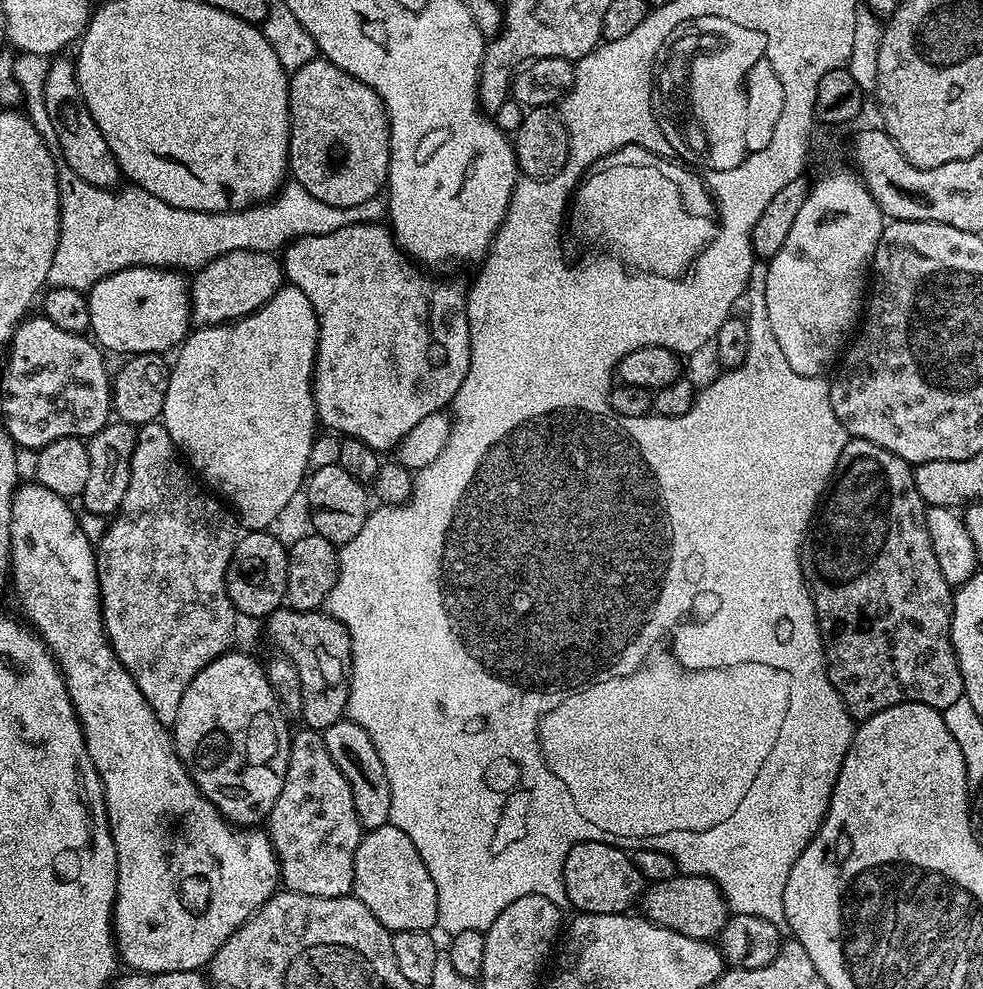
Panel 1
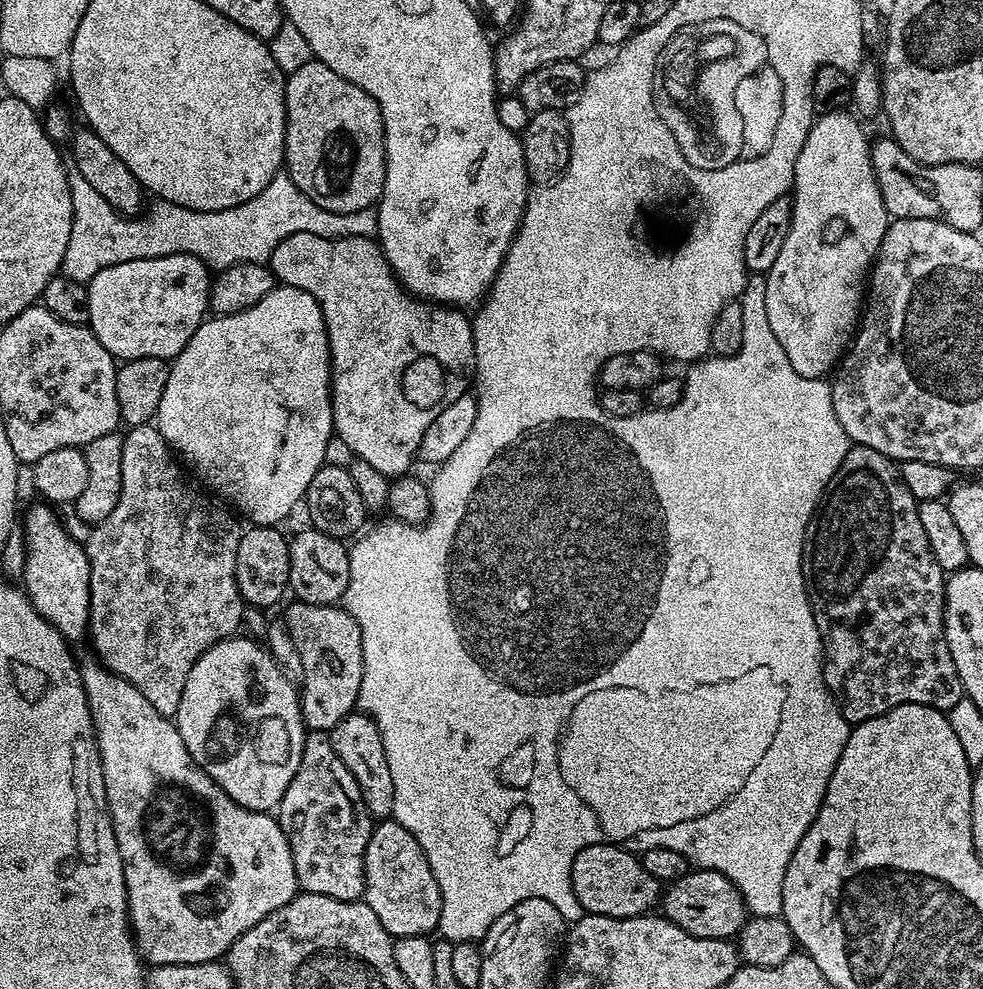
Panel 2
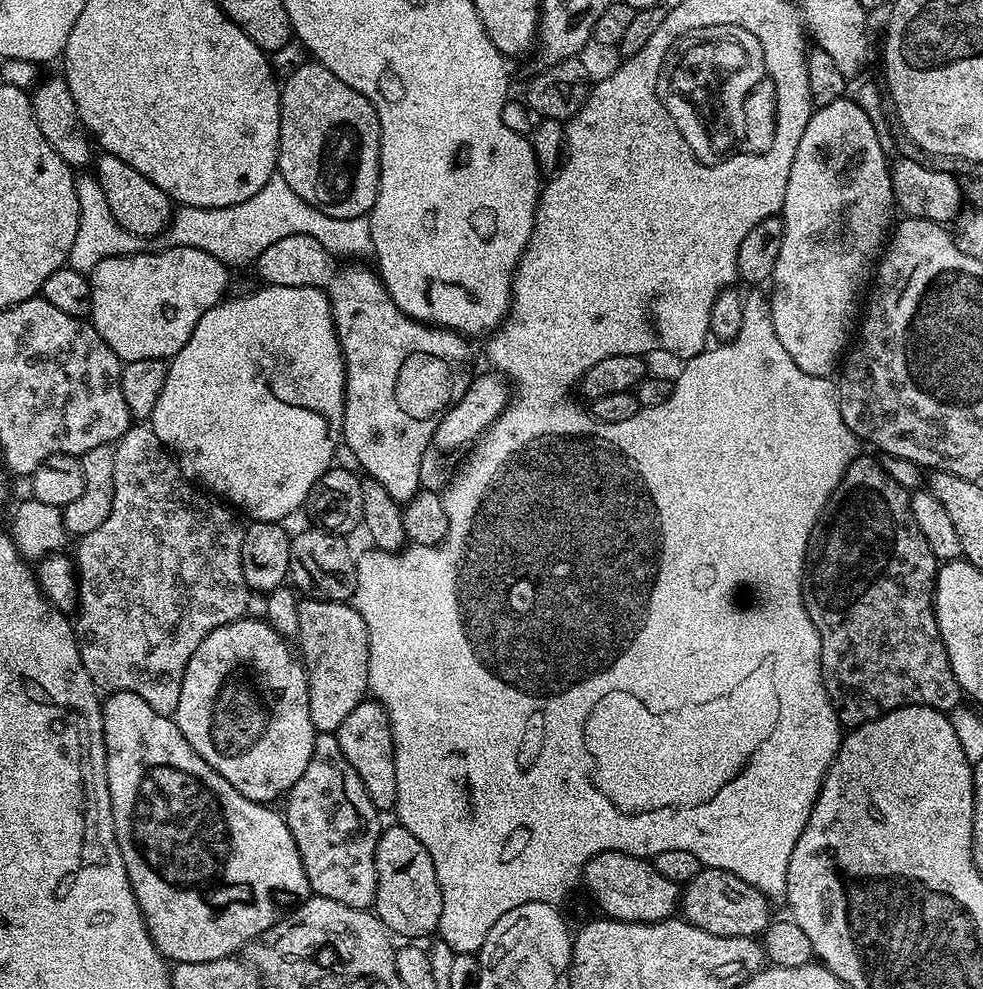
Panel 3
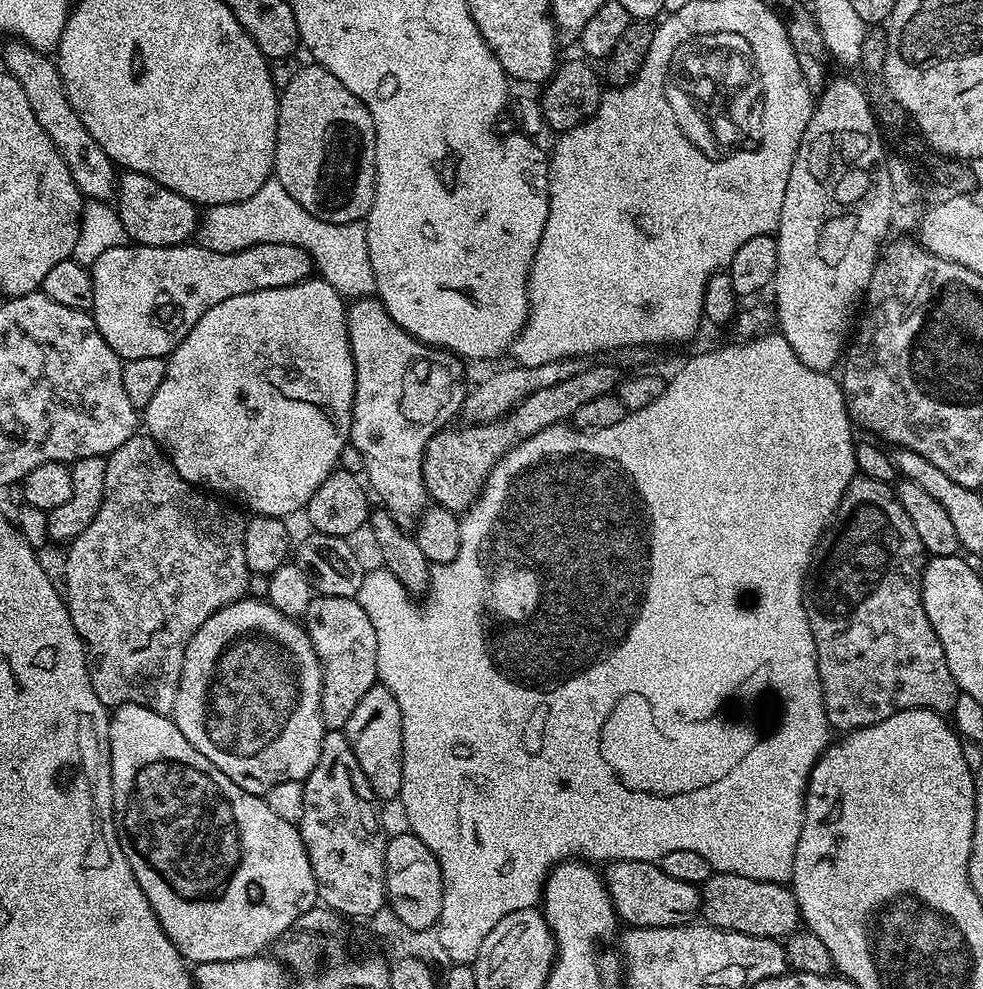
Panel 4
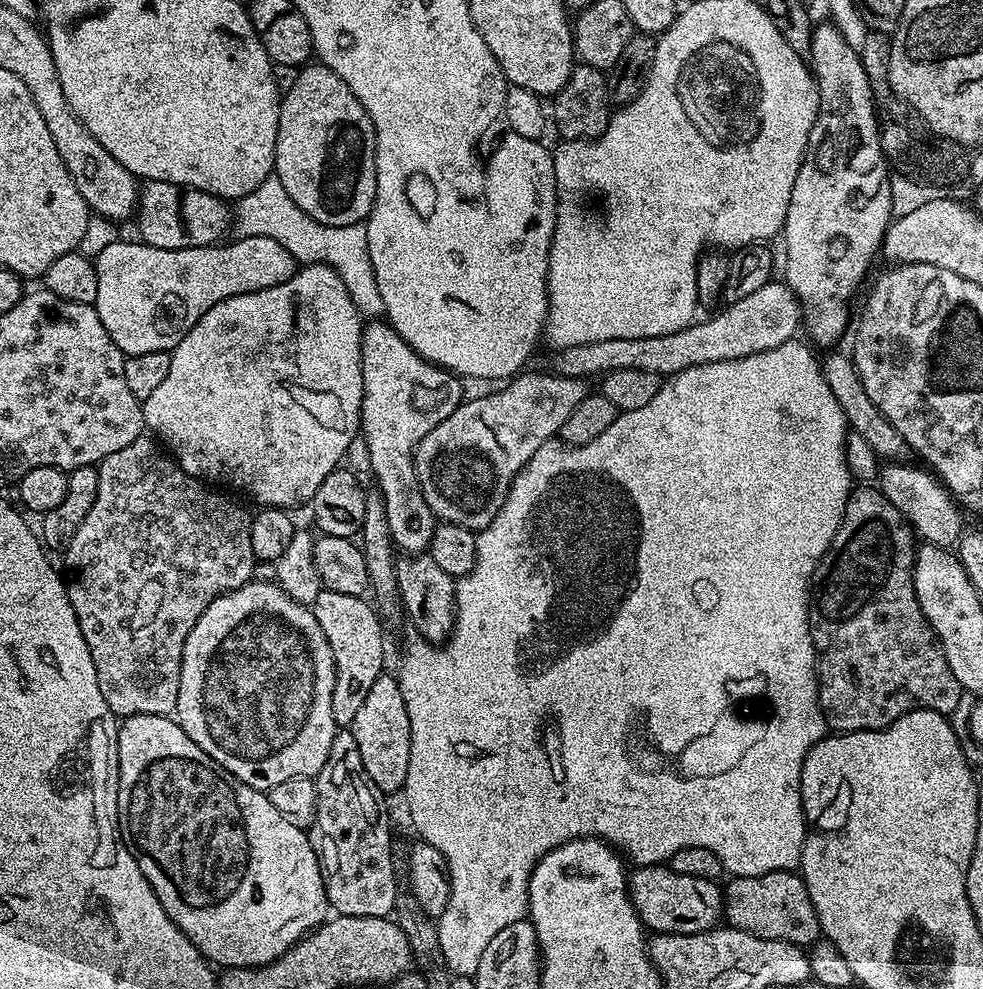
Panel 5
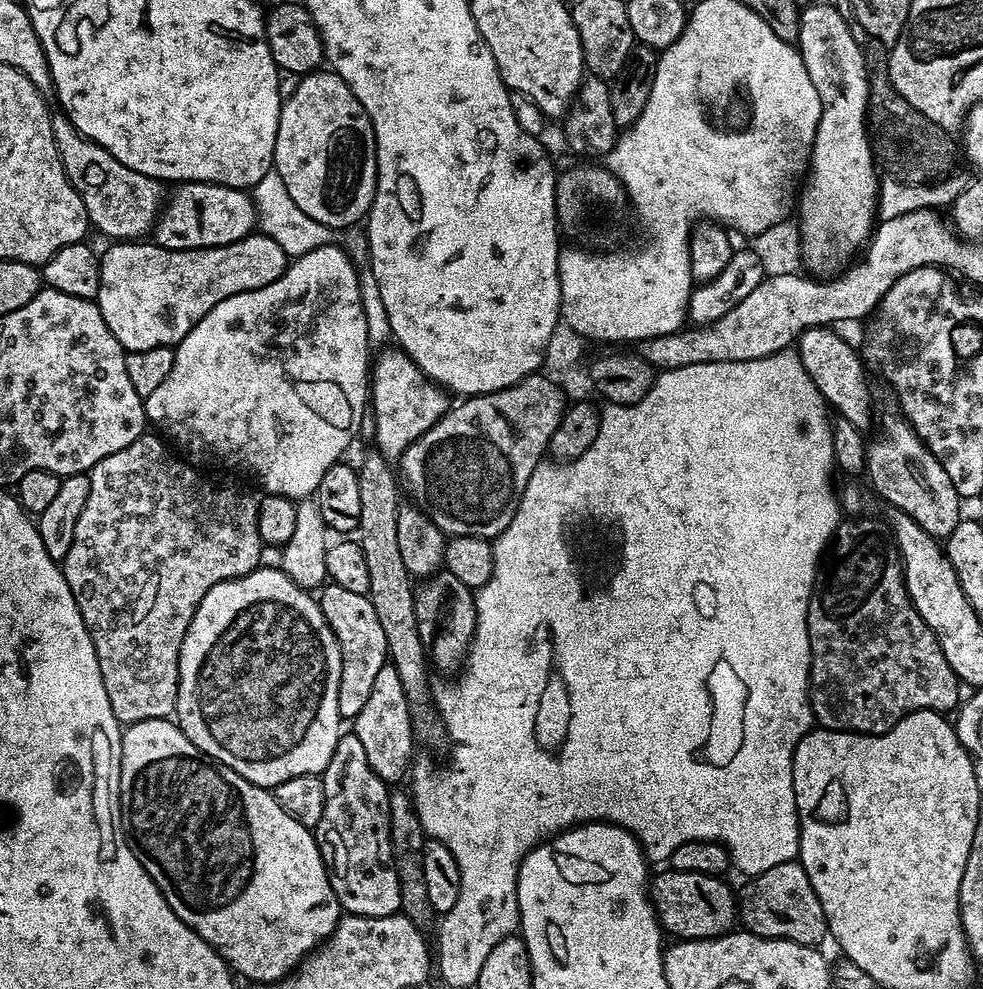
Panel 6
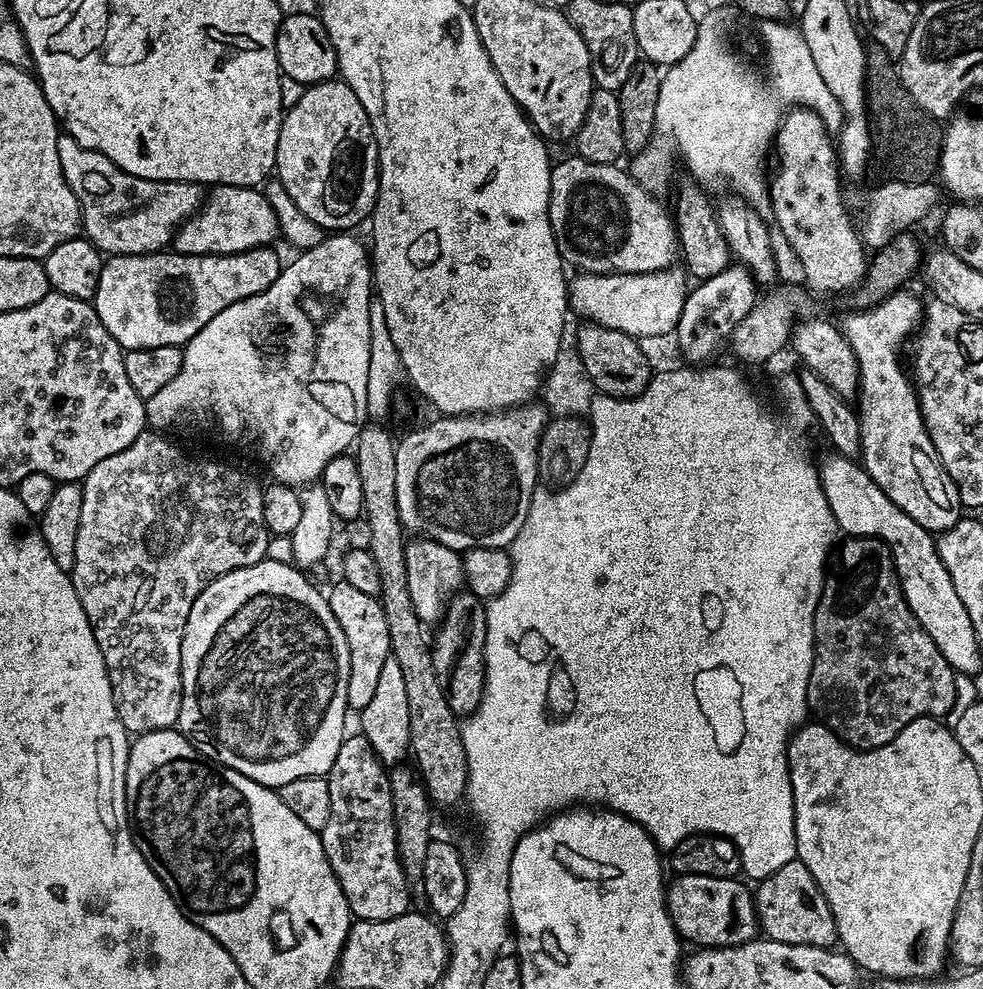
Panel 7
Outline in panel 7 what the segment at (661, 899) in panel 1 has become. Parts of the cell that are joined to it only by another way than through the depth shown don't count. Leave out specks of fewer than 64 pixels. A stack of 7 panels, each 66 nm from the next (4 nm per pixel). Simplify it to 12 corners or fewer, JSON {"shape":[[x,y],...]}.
{"shape":[[800,859],[754,888],[767,939],[826,949],[834,914]]}

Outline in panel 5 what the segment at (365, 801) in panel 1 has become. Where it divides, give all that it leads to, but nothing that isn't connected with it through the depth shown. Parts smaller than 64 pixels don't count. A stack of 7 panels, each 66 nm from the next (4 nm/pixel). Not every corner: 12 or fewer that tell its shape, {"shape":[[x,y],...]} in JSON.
{"shape":[[380,675],[350,726],[370,782],[403,789],[410,714]]}

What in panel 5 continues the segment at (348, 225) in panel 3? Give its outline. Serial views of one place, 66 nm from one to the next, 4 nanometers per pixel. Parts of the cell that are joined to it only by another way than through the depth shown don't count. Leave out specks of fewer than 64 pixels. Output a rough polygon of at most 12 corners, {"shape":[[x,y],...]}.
{"shape":[[276,175],[234,204],[237,237],[273,238],[384,316],[365,223],[326,227]]}

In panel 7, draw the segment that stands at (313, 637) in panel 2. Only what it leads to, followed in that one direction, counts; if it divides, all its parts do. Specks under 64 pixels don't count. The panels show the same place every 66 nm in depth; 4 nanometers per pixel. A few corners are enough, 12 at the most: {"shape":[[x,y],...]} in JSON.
{"shape":[[337,582],[326,595],[350,646],[349,709],[374,699],[392,655],[377,597]]}

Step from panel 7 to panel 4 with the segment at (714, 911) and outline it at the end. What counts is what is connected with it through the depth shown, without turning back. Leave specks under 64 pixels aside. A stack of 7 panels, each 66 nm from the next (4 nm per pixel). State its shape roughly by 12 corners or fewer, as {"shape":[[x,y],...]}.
{"shape":[[650,860],[603,869],[617,917],[634,928],[690,924],[700,888]]}

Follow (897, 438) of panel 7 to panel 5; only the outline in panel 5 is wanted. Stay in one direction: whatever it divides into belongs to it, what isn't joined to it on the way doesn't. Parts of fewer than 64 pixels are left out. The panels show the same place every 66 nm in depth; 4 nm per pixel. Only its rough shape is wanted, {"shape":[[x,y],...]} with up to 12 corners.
{"shape":[[885,463],[880,493],[923,543],[955,549],[957,501],[927,467]]}

